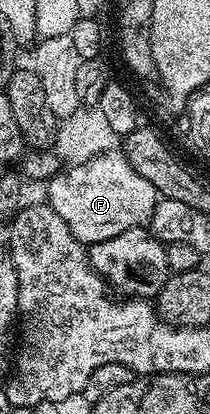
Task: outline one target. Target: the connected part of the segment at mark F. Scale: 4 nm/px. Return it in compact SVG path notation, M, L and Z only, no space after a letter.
M121 149L105 151L83 164L66 166L54 179L48 180L47 188L49 206L55 209L55 213L59 213L59 217L63 217L63 221L67 221L67 227L71 229L74 237L86 245L119 237L119 233L127 229L148 224L159 198L155 186L132 168Z

